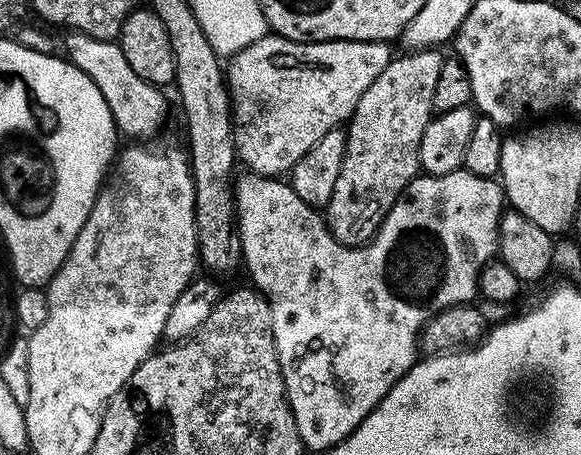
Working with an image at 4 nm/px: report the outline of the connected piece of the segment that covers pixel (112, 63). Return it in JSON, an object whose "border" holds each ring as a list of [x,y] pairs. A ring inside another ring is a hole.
{"border":[[[71,32],[68,35],[66,44],[65,40],[65,56],[72,64],[77,65],[92,82],[97,86],[97,90],[101,90],[101,98],[105,98],[105,102],[109,106],[109,110],[115,119],[116,129],[120,133],[123,132],[135,142],[147,142],[152,139],[151,136],[163,124],[163,119],[167,116],[167,100],[163,97],[164,89],[162,87],[145,82],[145,78],[141,78],[129,66],[129,62],[125,58],[125,54],[119,49],[115,40],[98,40],[92,36],[86,36],[80,32]]]}

